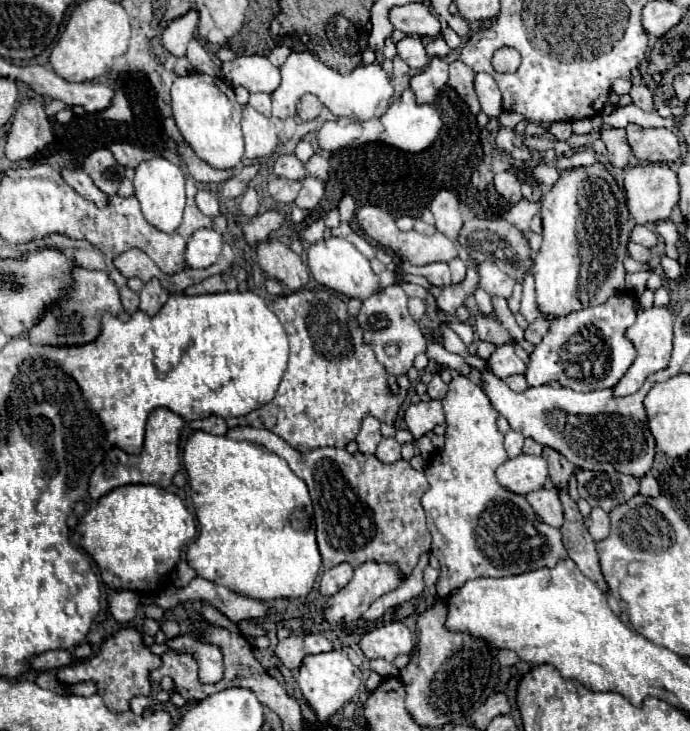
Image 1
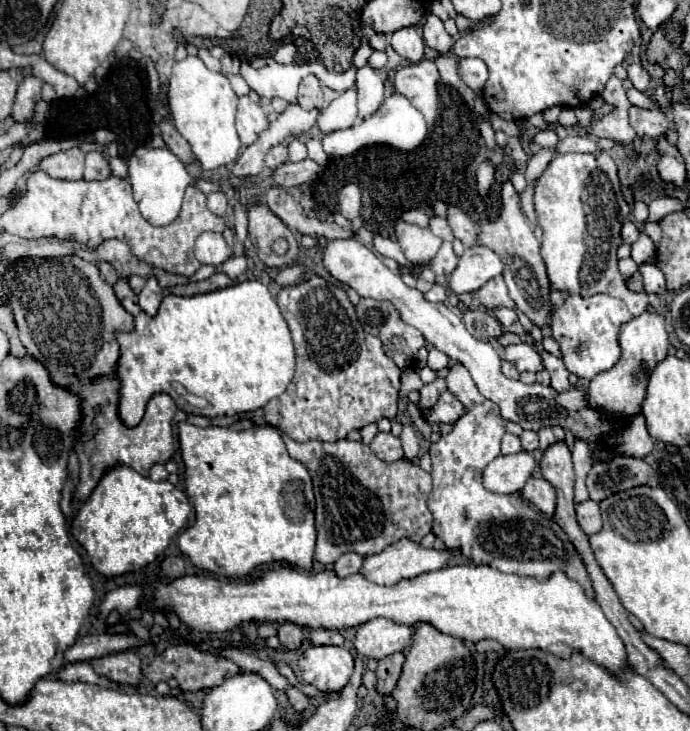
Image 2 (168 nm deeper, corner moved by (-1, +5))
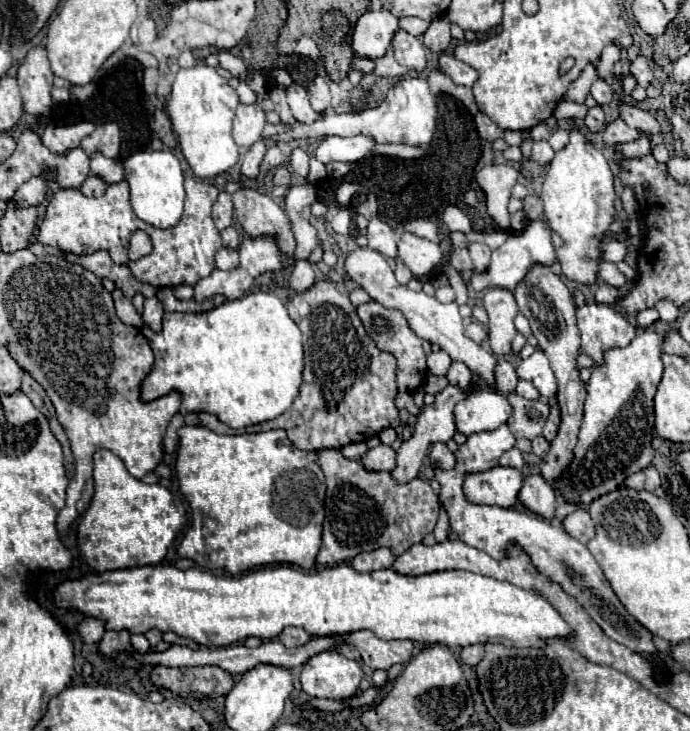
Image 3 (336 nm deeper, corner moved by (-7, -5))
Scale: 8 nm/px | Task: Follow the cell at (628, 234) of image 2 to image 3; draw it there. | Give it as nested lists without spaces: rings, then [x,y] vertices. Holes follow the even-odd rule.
[[[608,241],[602,245],[602,261],[618,263],[626,255],[626,241]]]

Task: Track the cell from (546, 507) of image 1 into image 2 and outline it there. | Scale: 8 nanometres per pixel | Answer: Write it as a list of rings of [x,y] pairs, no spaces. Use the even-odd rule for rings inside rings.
[[[532,477],[524,489],[522,495],[536,505],[542,513],[546,513],[548,517],[554,515],[556,511],[556,491],[552,489],[552,485],[548,481],[544,481],[544,477]]]

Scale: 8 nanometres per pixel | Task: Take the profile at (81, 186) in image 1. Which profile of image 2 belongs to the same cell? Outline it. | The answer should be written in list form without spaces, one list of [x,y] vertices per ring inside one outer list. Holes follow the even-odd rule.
[[[74,147],[68,151],[60,151],[56,155],[50,155],[38,163],[38,169],[44,169],[54,179],[68,179],[68,181],[80,181],[84,171],[84,151]]]

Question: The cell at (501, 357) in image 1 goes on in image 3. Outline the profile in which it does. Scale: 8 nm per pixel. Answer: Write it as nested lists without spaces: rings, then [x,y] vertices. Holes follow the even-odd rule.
[[[536,349],[528,359],[520,361],[516,373],[520,379],[530,381],[544,399],[552,399],[558,393],[554,371],[550,369],[548,357],[540,349]]]

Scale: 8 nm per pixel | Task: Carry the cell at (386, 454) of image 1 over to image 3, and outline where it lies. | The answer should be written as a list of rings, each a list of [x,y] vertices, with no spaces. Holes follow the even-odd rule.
[[[378,445],[370,449],[360,463],[366,467],[366,471],[392,471],[396,467],[396,453],[388,445]]]

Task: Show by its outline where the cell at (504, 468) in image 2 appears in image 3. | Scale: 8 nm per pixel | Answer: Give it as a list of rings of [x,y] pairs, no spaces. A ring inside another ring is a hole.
[[[496,465],[488,471],[470,473],[464,479],[464,495],[470,503],[476,505],[512,507],[518,499],[522,481],[524,481],[522,471]]]

